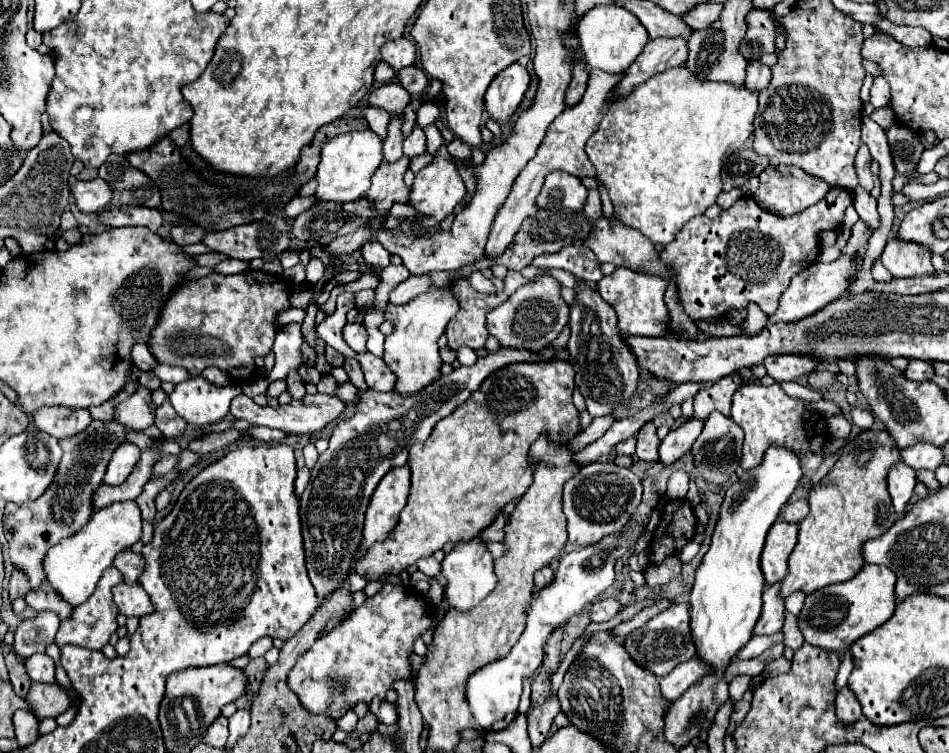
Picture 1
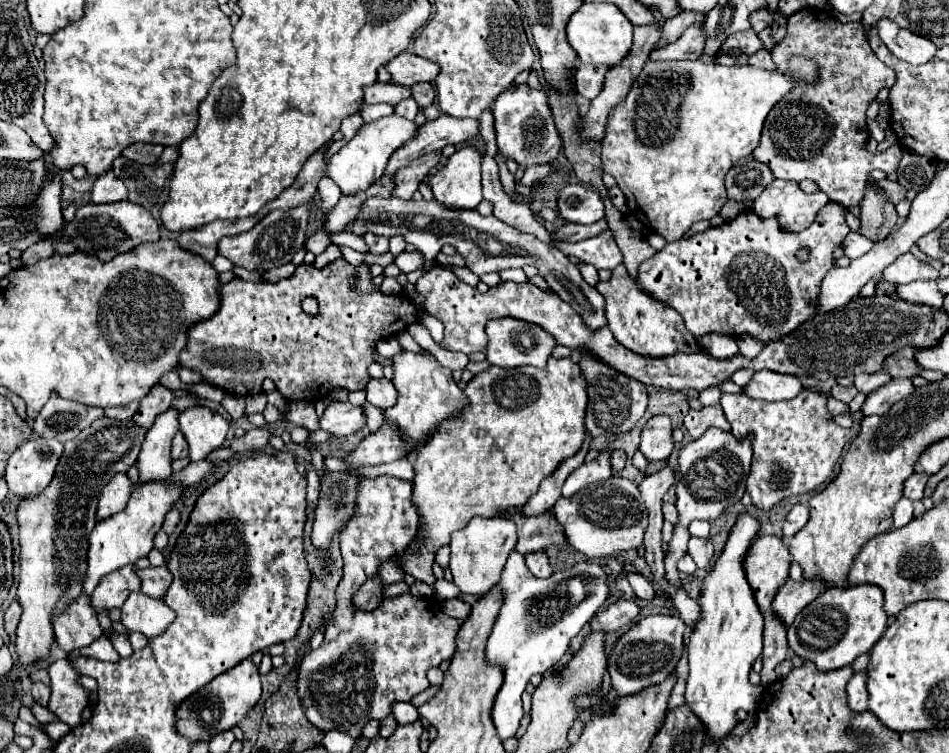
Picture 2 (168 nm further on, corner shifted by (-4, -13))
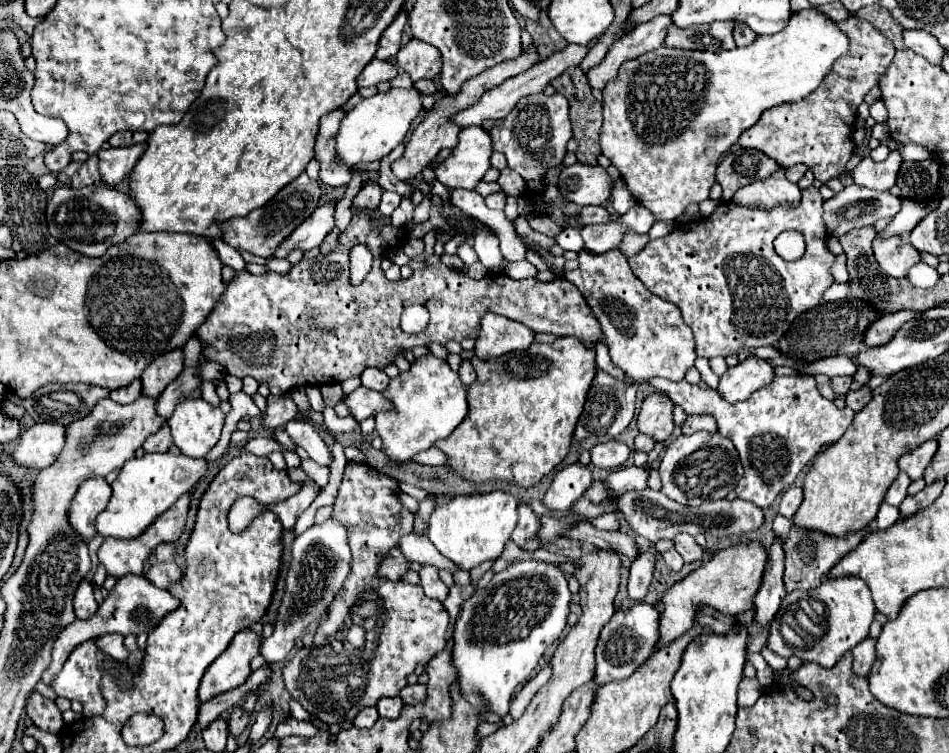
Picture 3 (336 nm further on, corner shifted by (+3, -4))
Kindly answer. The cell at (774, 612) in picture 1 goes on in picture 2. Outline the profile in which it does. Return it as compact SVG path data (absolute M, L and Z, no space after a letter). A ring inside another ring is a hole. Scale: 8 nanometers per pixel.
M789 577L787 583L775 595L775 599L771 603L771 613L785 625L785 629L789 629L793 625L793 619L797 617L797 613L805 605L809 605L815 597L819 597L819 593L823 589L825 587L821 585L821 581L801 579L801 583L793 583Z

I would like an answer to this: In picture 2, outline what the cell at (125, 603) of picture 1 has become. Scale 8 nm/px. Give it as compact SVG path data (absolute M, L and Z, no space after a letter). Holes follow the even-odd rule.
M137 591L127 597L121 607L121 623L129 631L139 631L147 637L161 635L175 619L175 613L161 601L153 597L145 597L145 593Z

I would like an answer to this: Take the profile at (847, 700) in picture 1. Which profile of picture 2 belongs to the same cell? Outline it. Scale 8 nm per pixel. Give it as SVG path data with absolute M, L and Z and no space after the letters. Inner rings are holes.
M855 673L847 683L847 701L853 713L865 713L867 709L867 689L865 689L865 673Z

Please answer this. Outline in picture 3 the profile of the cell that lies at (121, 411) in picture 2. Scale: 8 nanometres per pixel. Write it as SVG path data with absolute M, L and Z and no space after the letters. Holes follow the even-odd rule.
M134 380L130 386L112 390L112 394L110 394L112 400L118 400L118 402L122 402L122 404L130 404L130 402L134 402L138 396L142 396L142 382L140 382L140 380Z

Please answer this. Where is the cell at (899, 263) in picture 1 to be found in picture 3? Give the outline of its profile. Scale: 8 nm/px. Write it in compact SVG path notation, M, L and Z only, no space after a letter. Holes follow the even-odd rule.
M876 236L872 240L872 250L880 268L888 276L896 278L906 276L908 268L920 260L918 250L902 236L890 236L890 238Z

